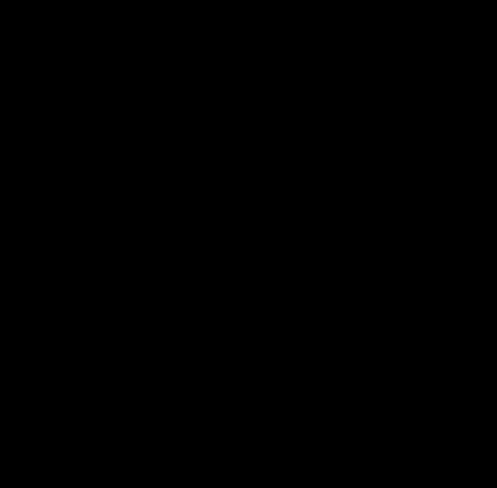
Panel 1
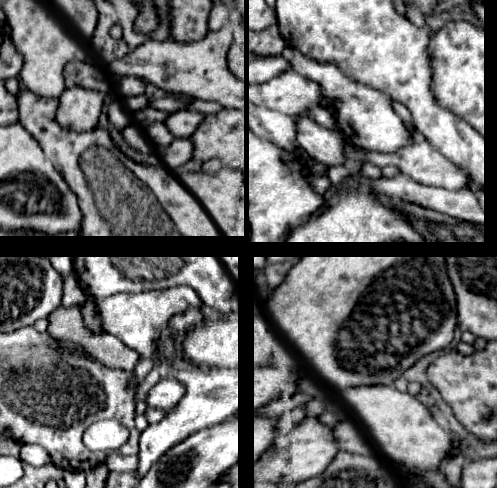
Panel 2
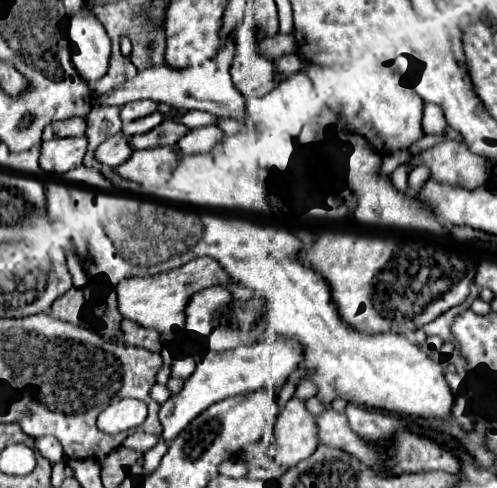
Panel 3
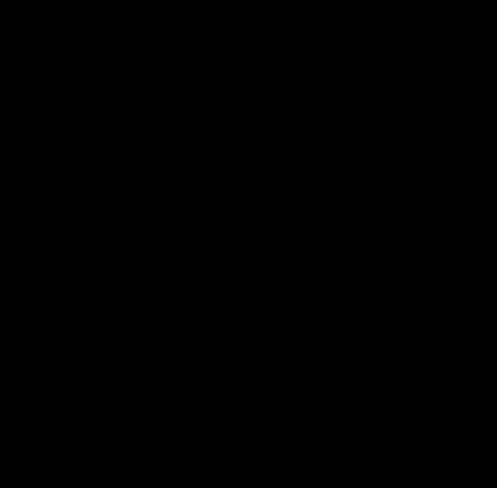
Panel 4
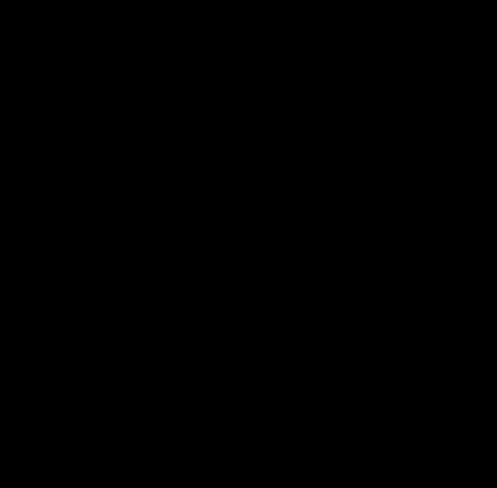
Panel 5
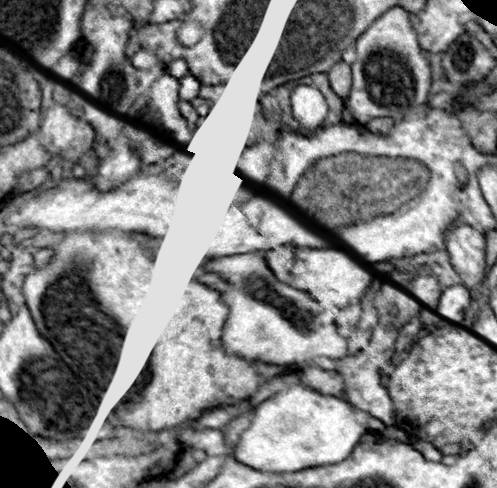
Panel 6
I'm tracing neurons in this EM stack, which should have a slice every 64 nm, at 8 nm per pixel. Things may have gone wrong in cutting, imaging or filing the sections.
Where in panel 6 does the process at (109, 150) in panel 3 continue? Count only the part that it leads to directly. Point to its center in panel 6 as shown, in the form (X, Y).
(424, 292)

